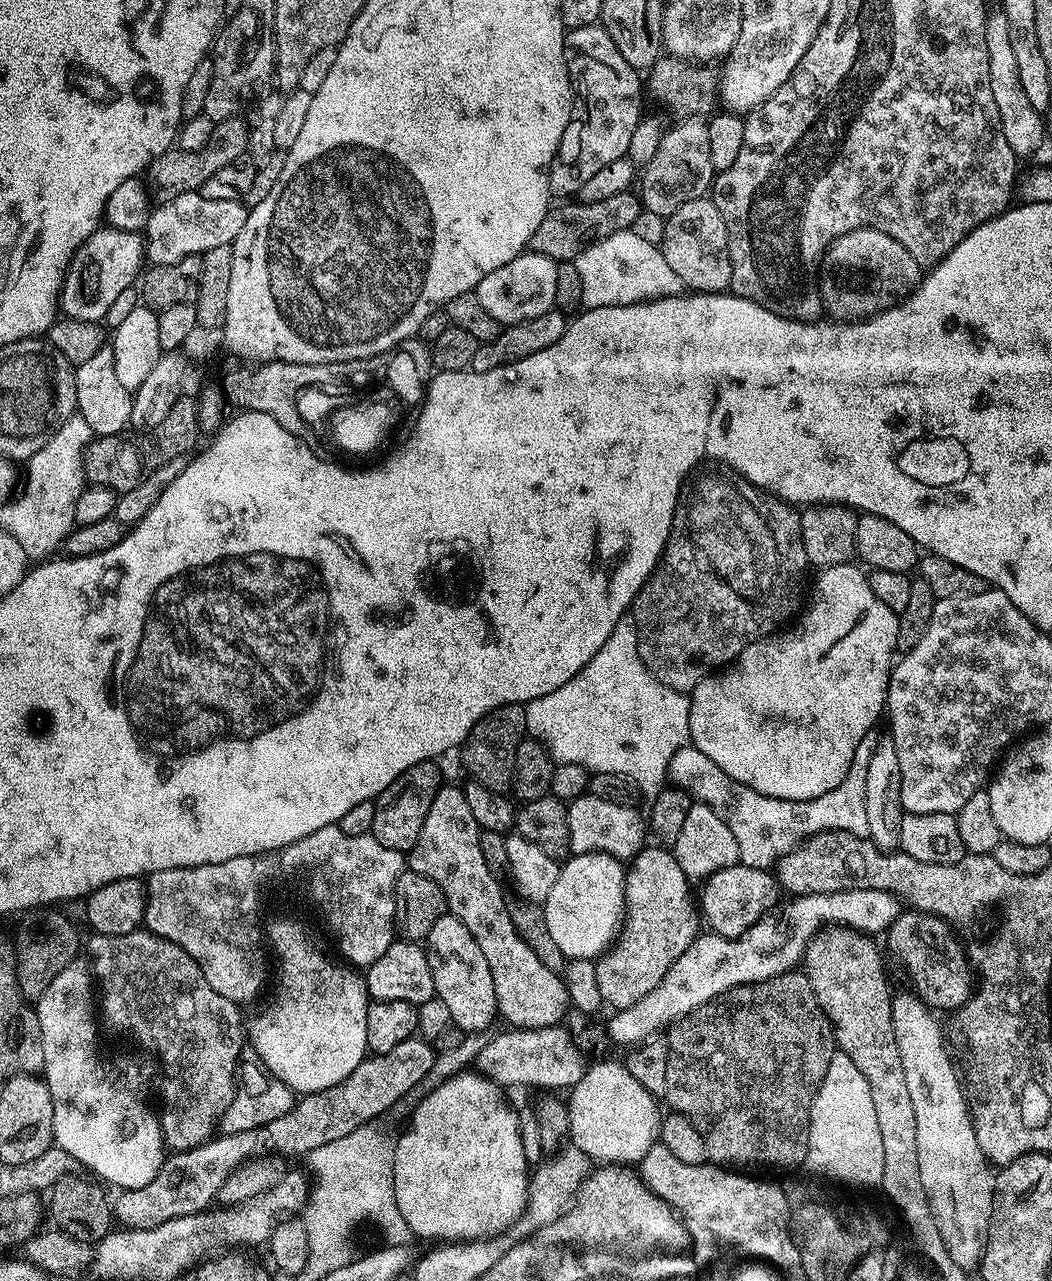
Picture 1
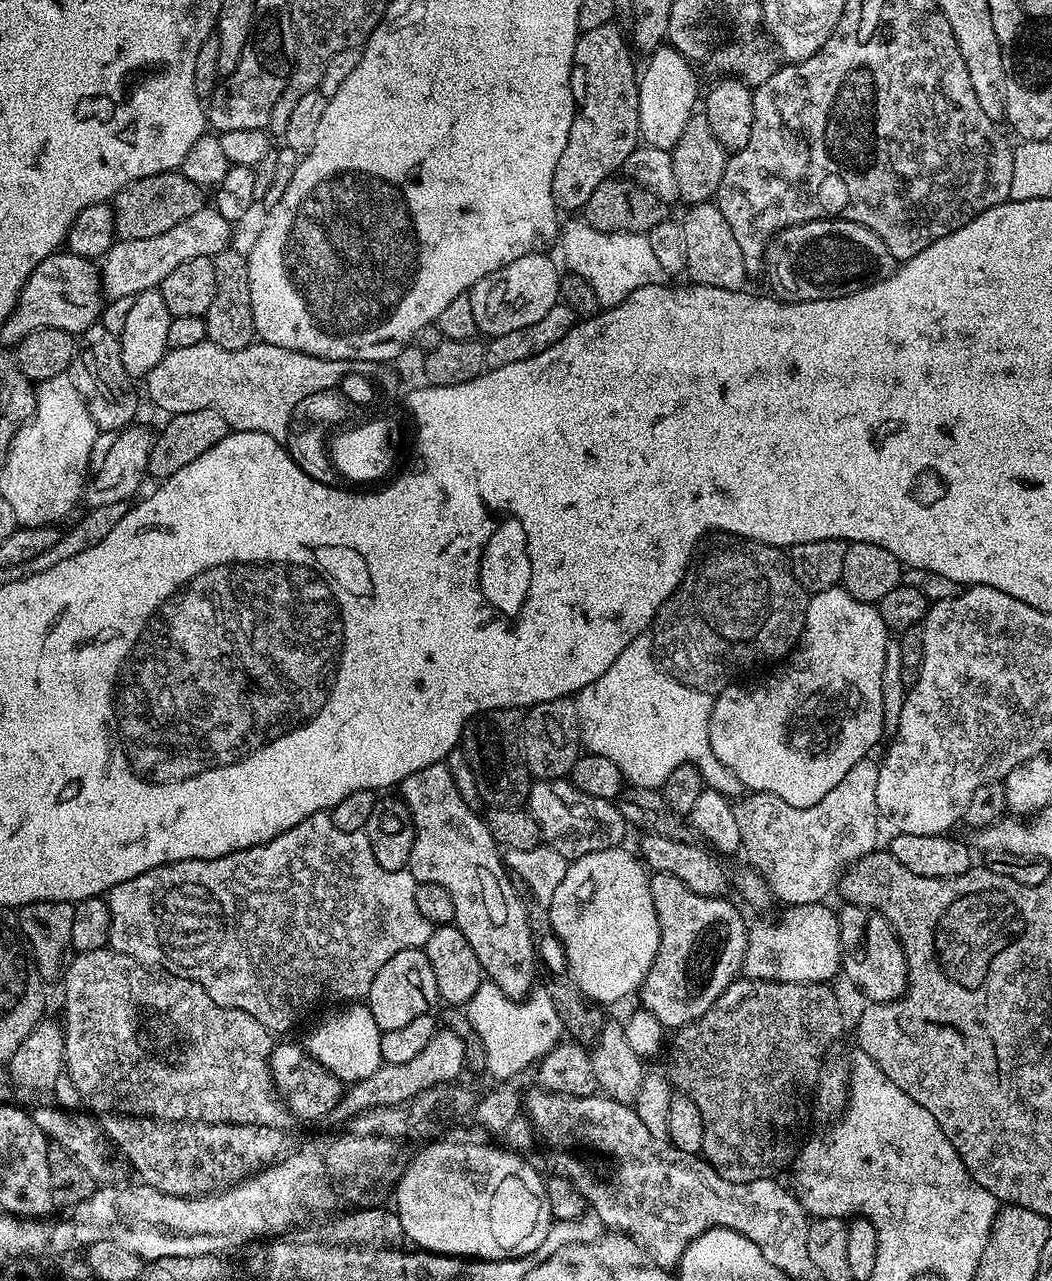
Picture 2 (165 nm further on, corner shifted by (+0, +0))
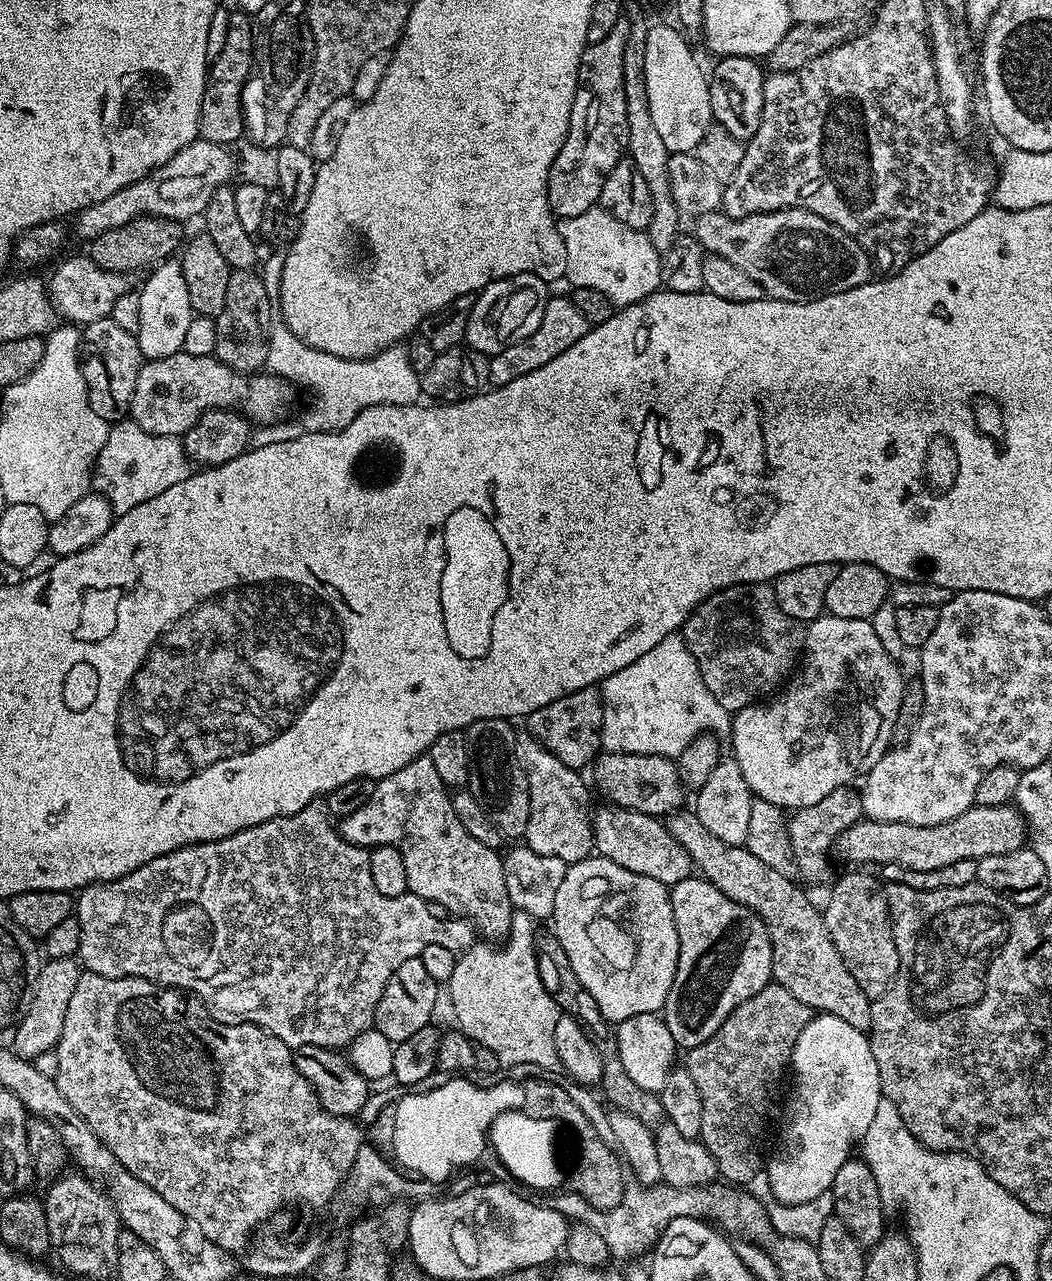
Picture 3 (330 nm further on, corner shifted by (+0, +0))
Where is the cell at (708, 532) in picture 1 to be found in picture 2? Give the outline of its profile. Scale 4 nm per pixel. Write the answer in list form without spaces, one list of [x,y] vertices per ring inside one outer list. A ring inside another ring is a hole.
[[[769,544],[737,545],[706,557],[701,564],[693,563],[672,597],[658,610],[650,629],[654,652],[664,671],[711,697],[759,664],[783,661],[804,635],[810,596],[794,578],[787,555]]]

